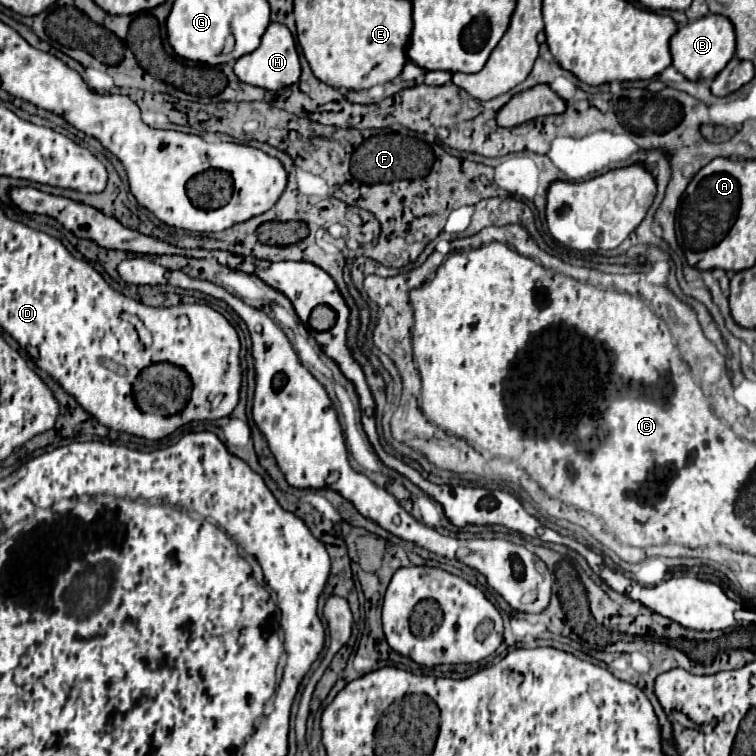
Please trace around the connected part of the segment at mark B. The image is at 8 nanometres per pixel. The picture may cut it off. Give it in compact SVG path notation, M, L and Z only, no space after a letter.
M708 14L680 28L670 40L672 66L684 74L688 80L714 80L724 66L734 58L736 52L736 32L734 24L726 16Z

